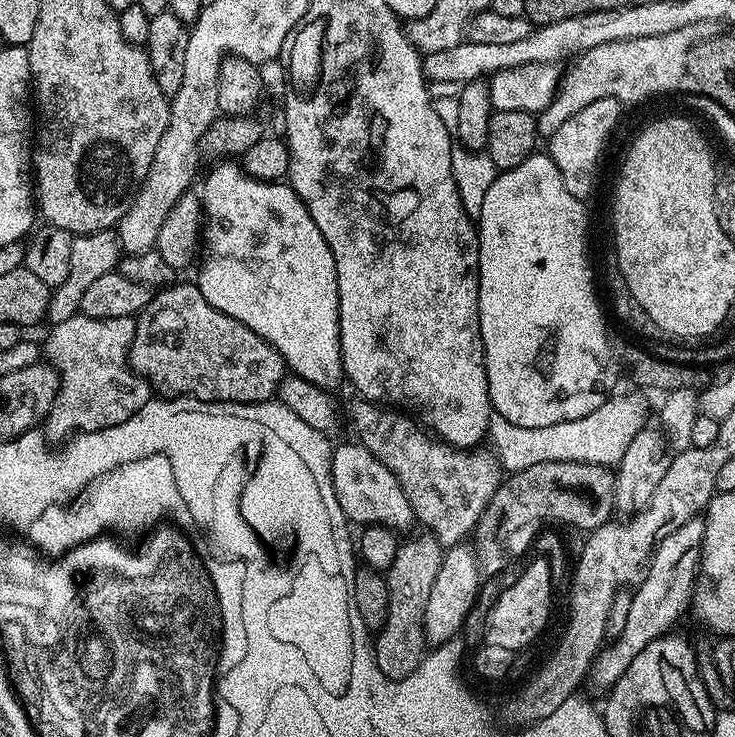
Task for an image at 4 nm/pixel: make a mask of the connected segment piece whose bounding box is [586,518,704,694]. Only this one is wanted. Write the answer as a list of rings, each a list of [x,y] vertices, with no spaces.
[[[697,518],[686,522],[686,526],[678,526],[674,534],[662,538],[656,547],[656,553],[648,562],[648,573],[641,584],[635,585],[630,602],[630,611],[626,614],[626,627],[622,634],[611,642],[605,643],[592,668],[588,672],[587,687],[607,694],[613,686],[626,674],[630,662],[650,646],[660,636],[667,636],[673,631],[676,619],[689,609],[692,591],[696,589],[696,574],[700,571],[700,555],[704,545],[704,520]]]

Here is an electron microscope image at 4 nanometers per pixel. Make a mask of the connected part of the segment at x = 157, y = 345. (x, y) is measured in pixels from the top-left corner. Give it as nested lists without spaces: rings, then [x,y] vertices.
[[[180,283],[159,289],[143,312],[135,317],[136,329],[128,351],[128,362],[133,370],[164,398],[208,400],[212,404],[257,404],[273,399],[286,377],[284,356],[254,330],[210,306],[195,283]]]

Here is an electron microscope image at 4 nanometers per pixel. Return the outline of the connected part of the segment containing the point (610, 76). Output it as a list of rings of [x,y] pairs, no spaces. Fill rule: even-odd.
[[[702,22],[701,24],[682,26],[682,30],[670,30],[668,34],[654,34],[648,38],[630,38],[618,42],[606,42],[602,46],[594,46],[588,52],[579,53],[574,60],[576,65],[569,72],[563,73],[560,87],[557,88],[555,96],[552,97],[550,106],[546,106],[544,111],[536,116],[537,133],[544,138],[552,136],[554,130],[558,130],[558,126],[562,126],[562,122],[566,122],[566,118],[578,114],[578,110],[590,106],[590,102],[598,102],[598,98],[609,96],[619,100],[621,105],[628,106],[628,104],[640,104],[643,100],[650,99],[651,96],[662,95],[663,92],[674,91],[683,80],[686,80],[688,71],[686,58],[690,54],[690,50],[698,41],[708,40],[717,35],[717,32],[717,25]]]

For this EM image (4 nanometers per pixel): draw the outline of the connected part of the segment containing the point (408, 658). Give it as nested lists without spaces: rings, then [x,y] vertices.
[[[421,531],[421,536],[409,535],[394,554],[394,562],[388,567],[386,579],[388,582],[388,609],[386,622],[379,628],[374,636],[375,656],[379,670],[386,674],[387,679],[401,680],[407,675],[414,674],[426,653],[424,639],[424,623],[426,622],[426,601],[430,599],[430,590],[434,587],[434,578],[438,578],[438,566],[442,566],[445,549],[436,541],[431,532]]]

